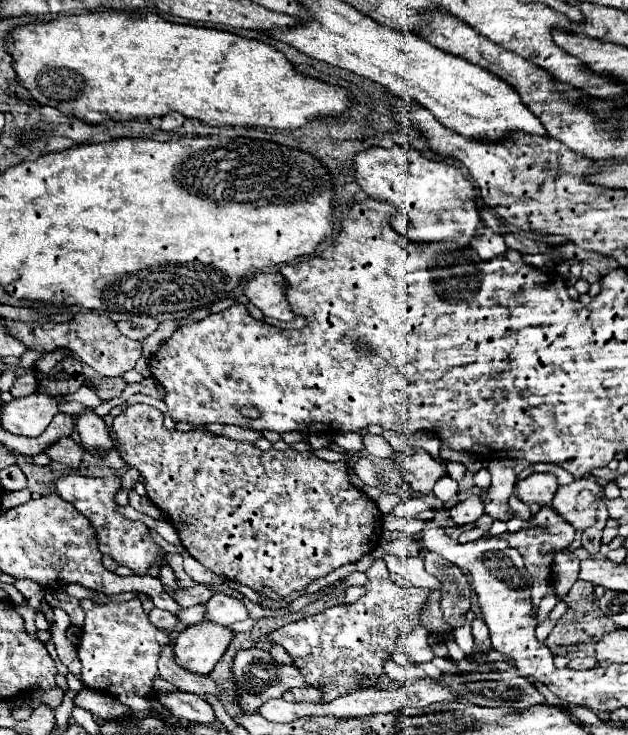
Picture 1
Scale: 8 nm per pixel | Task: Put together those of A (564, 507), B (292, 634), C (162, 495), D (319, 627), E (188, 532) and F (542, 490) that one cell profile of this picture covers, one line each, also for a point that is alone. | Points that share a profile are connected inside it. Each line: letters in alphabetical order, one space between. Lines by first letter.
A
B D
C E
F

